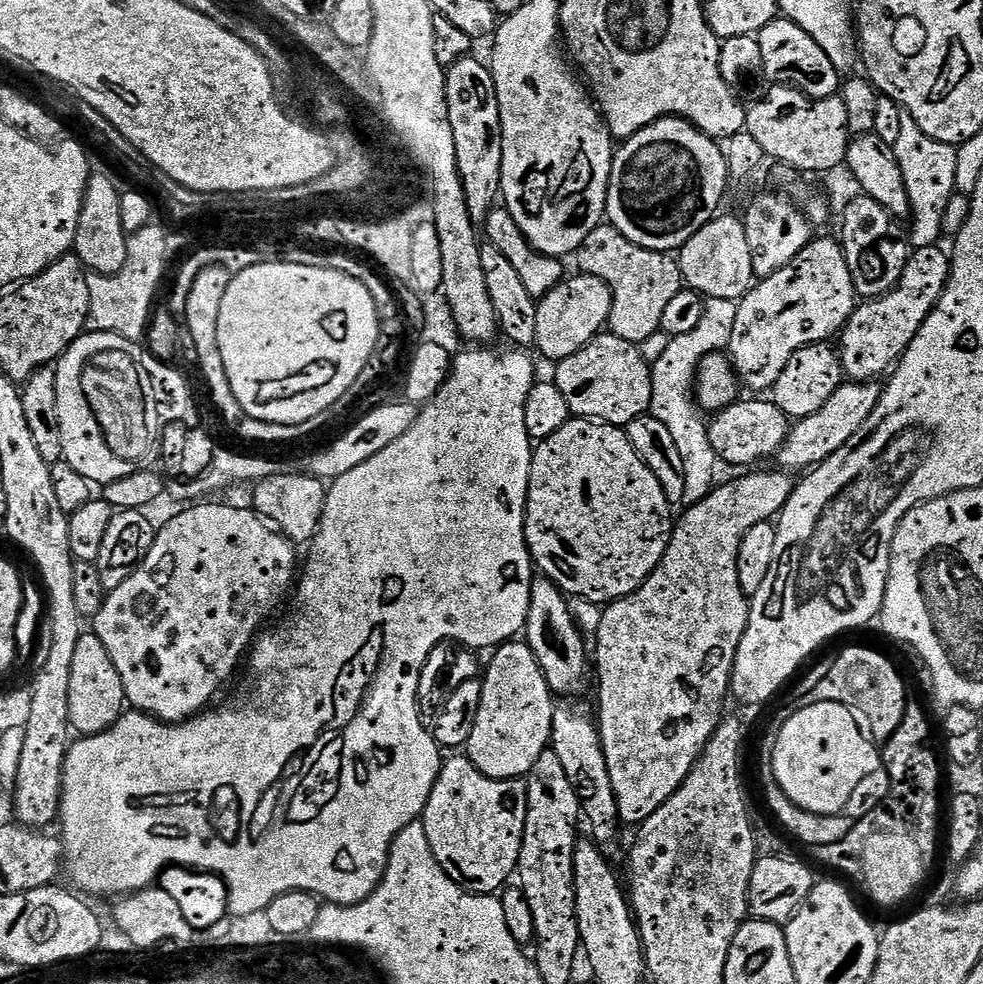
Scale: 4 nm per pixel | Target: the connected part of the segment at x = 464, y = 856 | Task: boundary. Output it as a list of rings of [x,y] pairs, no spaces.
[[[467,755],[453,756],[456,756],[453,760],[443,761],[428,796],[428,804],[422,813],[426,838],[430,842],[434,858],[454,883],[460,885],[465,892],[475,892],[477,896],[491,896],[499,893],[511,881],[508,880],[511,876],[513,879],[520,863],[528,809],[528,785],[520,778],[495,780],[493,776],[479,772]]]

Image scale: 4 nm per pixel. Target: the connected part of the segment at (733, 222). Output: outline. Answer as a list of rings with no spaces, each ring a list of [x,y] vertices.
[[[719,215],[703,227],[693,238],[687,240],[678,252],[680,272],[685,278],[685,285],[691,290],[700,293],[707,299],[726,299],[739,301],[749,291],[755,281],[753,258],[750,254],[749,243],[743,221],[738,217]]]

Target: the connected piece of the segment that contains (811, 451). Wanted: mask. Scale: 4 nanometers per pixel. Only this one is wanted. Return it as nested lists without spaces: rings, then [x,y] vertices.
[[[846,382],[836,389],[835,394],[824,403],[823,407],[815,414],[805,416],[797,421],[789,434],[787,442],[778,453],[779,467],[789,473],[803,473],[811,470],[818,464],[823,464],[838,449],[846,446],[854,434],[865,424],[866,418],[873,413],[880,397],[883,395],[883,387],[876,382]]]

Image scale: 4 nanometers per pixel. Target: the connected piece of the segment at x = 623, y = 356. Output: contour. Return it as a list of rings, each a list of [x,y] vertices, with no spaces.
[[[601,334],[577,351],[578,358],[567,356],[555,365],[555,386],[568,404],[578,404],[582,410],[582,406],[600,402],[603,423],[627,426],[645,415],[652,402],[652,369],[640,351],[637,345],[622,338]]]

